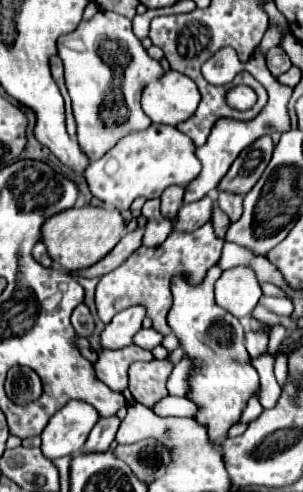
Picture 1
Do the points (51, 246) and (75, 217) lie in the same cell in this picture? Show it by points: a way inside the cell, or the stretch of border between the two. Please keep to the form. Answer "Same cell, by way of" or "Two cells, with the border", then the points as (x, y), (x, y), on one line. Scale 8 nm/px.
Same cell, by way of (59, 230)

